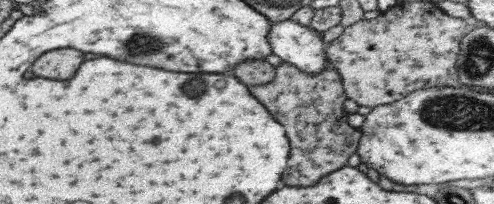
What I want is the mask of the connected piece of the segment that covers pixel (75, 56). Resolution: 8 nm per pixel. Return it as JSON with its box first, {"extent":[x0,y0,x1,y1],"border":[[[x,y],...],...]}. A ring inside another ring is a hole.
{"extent":[30,49,82,81],"border":[[[56,49],[52,53],[40,55],[32,63],[30,71],[36,77],[62,81],[62,79],[70,79],[80,63],[82,63],[82,53],[80,51],[74,51],[74,49]]]}

